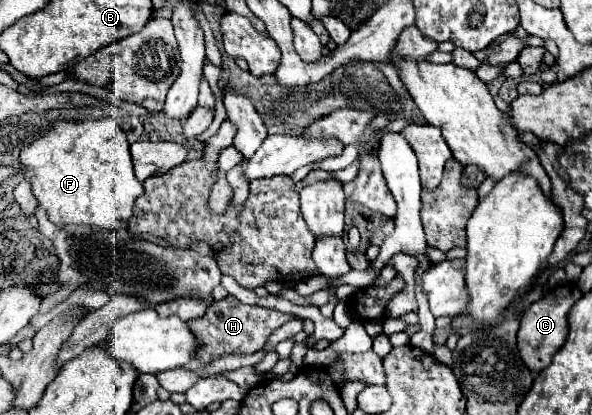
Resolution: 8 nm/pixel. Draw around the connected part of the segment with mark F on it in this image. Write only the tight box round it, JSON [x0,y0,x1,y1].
[19,120,143,230]

